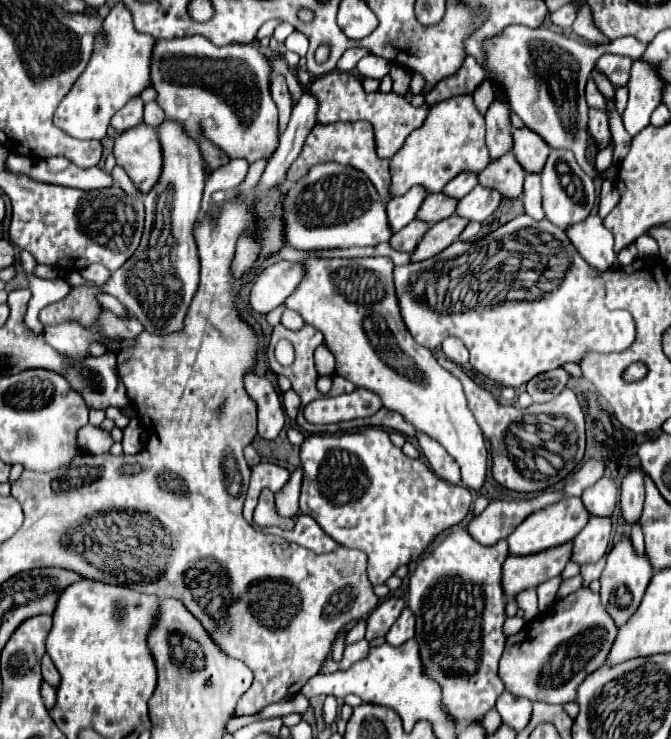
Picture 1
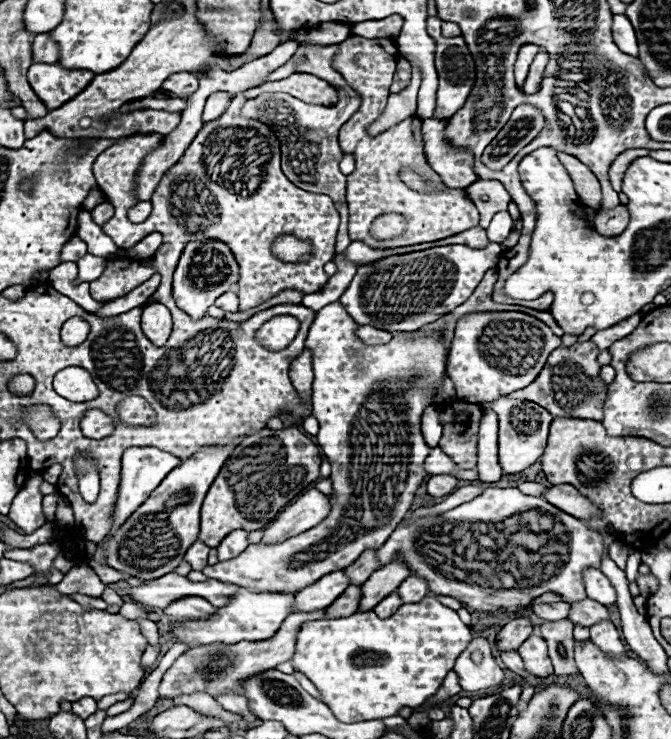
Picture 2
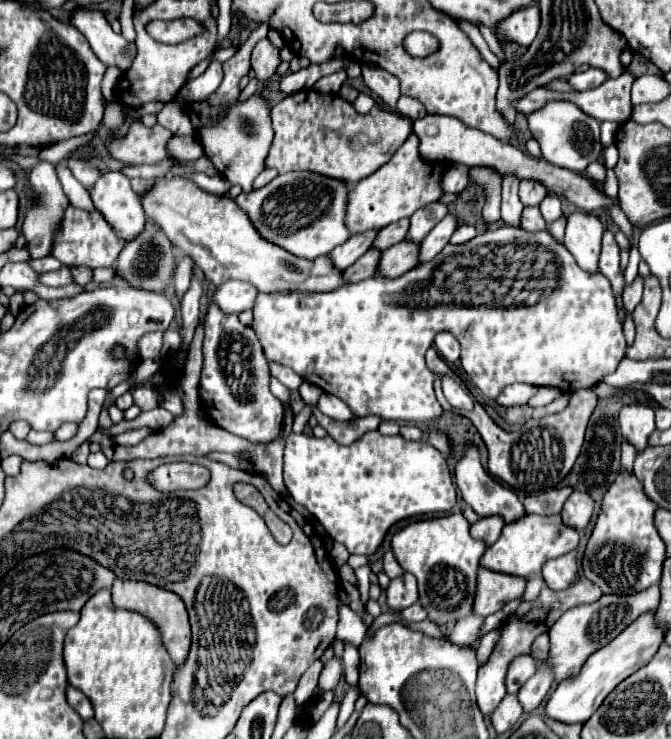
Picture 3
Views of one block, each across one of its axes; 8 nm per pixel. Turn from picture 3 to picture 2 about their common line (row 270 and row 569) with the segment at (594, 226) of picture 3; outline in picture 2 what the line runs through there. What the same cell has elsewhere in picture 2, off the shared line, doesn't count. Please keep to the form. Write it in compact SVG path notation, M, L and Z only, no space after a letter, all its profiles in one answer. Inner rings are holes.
M596 568L584 570L584 584L586 584L586 594L590 600L596 600L604 606L610 606L616 602L616 590L600 570Z

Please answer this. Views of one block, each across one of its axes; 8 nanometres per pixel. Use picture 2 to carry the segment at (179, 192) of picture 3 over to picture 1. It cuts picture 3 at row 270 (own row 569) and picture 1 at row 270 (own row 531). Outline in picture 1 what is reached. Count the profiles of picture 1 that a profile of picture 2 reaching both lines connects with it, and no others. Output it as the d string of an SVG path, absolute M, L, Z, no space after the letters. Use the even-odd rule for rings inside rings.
M332 258L332 260L304 260L306 278L302 286L290 294L286 306L296 310L306 324L322 330L326 346L336 358L336 372L348 378L358 388L372 390L378 394L388 410L400 412L416 430L428 434L436 442L440 442L446 452L458 462L462 472L462 484L470 490L480 490L484 484L486 468L488 468L488 450L484 442L484 434L476 424L474 416L466 406L466 398L462 392L462 384L448 370L444 370L428 348L422 348L412 334L408 332L402 316L400 304L394 288L394 264L390 258Z

